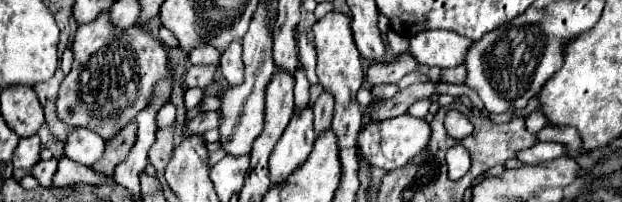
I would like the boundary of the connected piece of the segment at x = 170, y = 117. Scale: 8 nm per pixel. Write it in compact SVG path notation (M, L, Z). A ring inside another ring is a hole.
M167 102L157 114L157 124L159 124L159 128L163 128L163 126L169 126L173 122L175 122L175 106L171 102Z

